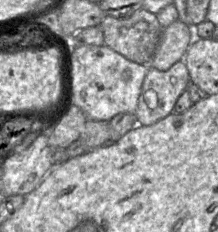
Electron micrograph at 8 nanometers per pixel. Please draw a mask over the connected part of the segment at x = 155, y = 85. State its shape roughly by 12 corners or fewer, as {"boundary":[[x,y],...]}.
{"boundary":[[184,60],[149,67],[135,112],[139,125],[169,114],[187,89]]}

